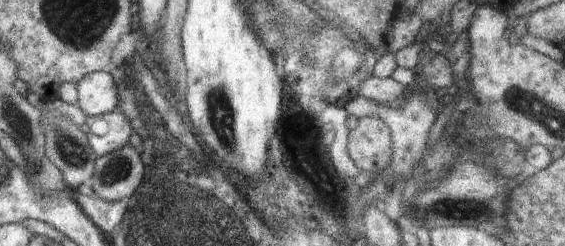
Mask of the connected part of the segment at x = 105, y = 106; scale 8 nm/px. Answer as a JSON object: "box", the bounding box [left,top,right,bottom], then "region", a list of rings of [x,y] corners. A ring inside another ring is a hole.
{"box":[76,70,119,117],"region":[[[109,70],[87,74],[76,84],[77,106],[88,117],[111,113],[118,107],[119,91]]]}

